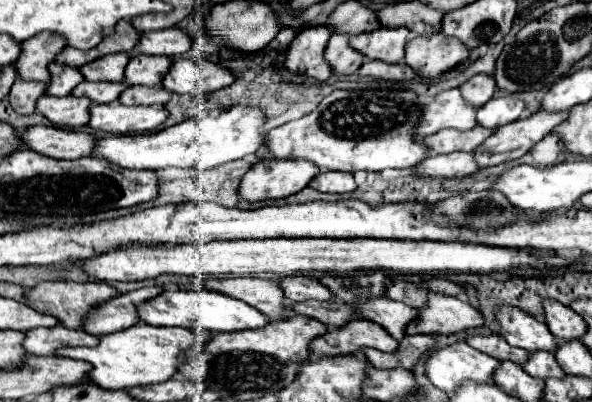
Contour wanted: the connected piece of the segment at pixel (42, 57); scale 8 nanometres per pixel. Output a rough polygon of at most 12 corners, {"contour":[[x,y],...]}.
{"contour":[[38,33],[22,43],[16,71],[50,81],[48,65],[66,47],[62,35]]}

